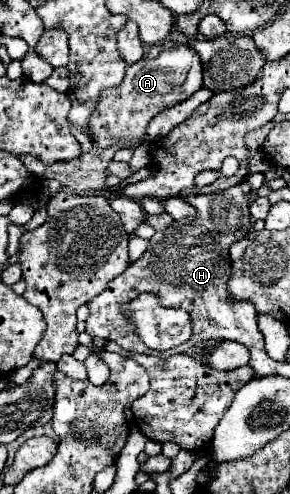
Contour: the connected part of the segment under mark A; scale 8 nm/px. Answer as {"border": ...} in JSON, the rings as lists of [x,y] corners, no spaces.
{"border":[[[166,40],[156,44],[138,60],[134,66],[128,66],[124,80],[100,92],[96,110],[90,114],[88,132],[98,148],[110,148],[120,140],[140,140],[146,134],[146,126],[150,120],[166,108],[172,108],[186,98],[190,98],[196,90],[202,88],[202,62],[198,52],[186,44]]]}

